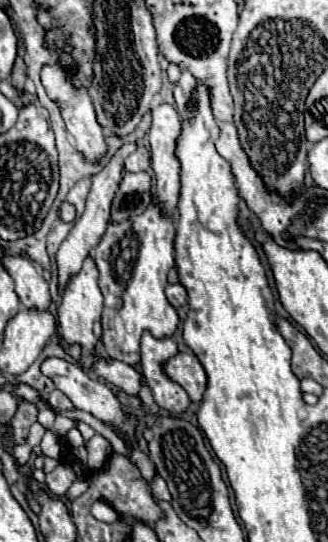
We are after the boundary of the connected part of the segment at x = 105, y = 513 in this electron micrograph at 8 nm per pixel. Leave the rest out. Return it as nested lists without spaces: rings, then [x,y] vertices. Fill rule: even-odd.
[[[96,501],[96,503],[90,507],[90,511],[92,511],[92,515],[94,515],[98,521],[104,521],[104,523],[116,523],[116,521],[118,521],[118,513],[116,513],[112,507],[108,507],[108,505],[100,503],[100,501]]]

